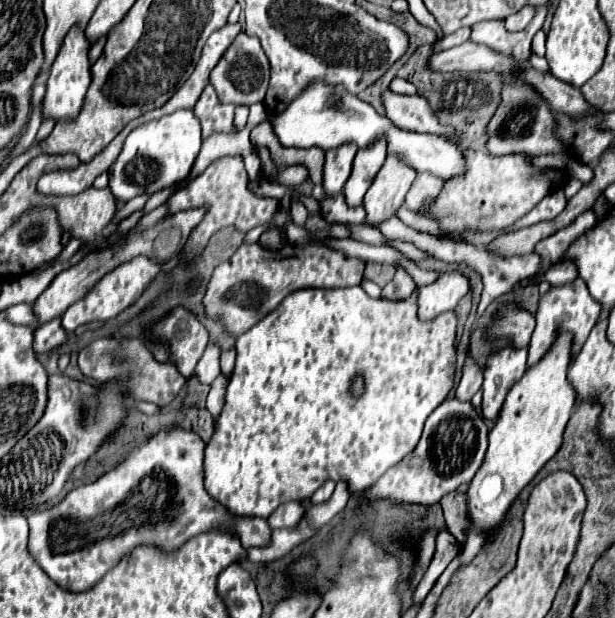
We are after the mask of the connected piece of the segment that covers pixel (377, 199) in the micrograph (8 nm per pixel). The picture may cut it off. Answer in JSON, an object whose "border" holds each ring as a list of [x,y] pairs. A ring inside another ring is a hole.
{"border":[[[388,156],[364,196],[366,222],[376,228],[384,220],[396,216],[396,210],[404,206],[404,198],[414,178],[416,172],[412,168],[408,168],[400,158]]]}

